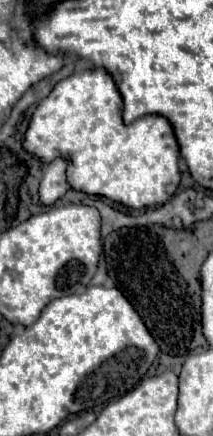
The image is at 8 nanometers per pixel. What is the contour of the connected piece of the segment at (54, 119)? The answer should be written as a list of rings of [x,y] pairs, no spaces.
[[[85,68],[75,72],[69,78],[57,82],[51,94],[35,108],[29,130],[25,134],[25,150],[35,154],[43,164],[57,156],[65,156],[69,160],[67,180],[75,190],[99,194],[129,208],[149,208],[163,204],[175,194],[181,180],[181,154],[175,130],[171,122],[161,114],[147,114],[131,124],[125,124],[121,118],[121,104],[123,98],[115,86],[115,80],[105,68]]]

